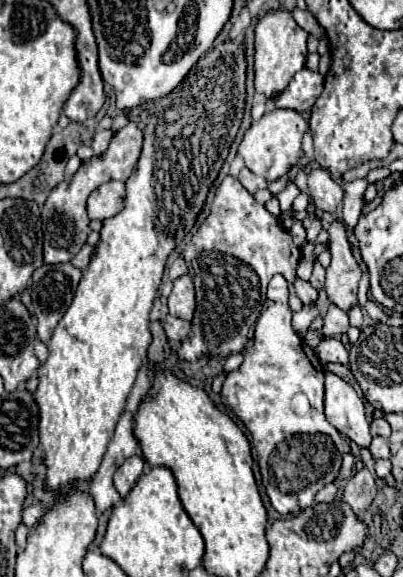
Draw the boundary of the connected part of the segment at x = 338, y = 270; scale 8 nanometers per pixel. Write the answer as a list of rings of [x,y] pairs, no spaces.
[[[334,221],[330,225],[330,241],[328,241],[328,251],[332,253],[332,263],[326,269],[326,293],[328,299],[340,307],[342,311],[350,311],[358,299],[358,283],[362,277],[362,269],[356,263],[348,239],[346,239],[346,229],[342,221]]]

